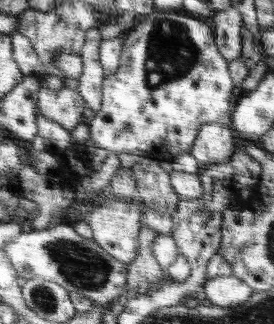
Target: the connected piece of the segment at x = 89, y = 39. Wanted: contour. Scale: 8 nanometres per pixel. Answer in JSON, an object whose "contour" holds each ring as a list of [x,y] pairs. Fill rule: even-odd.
{"contour":[[[92,27],[86,31],[84,44],[79,52],[83,62],[83,70],[77,78],[79,84],[77,90],[84,99],[85,106],[96,113],[102,107],[102,83],[105,78],[99,61],[101,42],[102,38],[97,27]]]}

